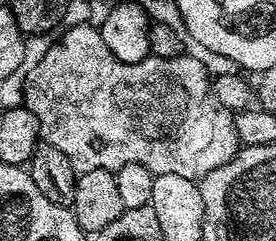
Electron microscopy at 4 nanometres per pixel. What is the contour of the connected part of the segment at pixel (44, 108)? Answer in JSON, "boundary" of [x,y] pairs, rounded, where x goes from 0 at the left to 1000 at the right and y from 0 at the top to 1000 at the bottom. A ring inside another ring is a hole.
{"boundary":[[[344,100],[254,104],[105,295],[83,432],[123,461],[156,598],[210,610],[279,722],[359,701],[417,710],[457,693],[457,676],[514,676],[558,726],[627,718],[721,755],[870,631],[877,606],[844,473],[775,411],[761,299],[717,241],[656,228],[587,245],[543,228],[500,261],[442,261],[384,195]]]}

